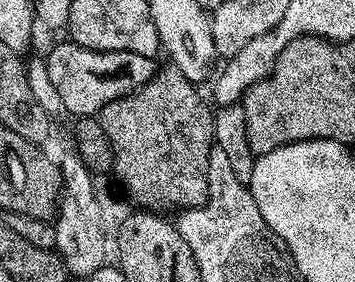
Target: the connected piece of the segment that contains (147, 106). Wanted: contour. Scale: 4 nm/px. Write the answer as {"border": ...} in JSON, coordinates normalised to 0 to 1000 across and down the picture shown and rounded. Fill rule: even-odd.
{"border":[[[468,220],[445,234],[442,262],[414,287],[414,301],[313,358],[313,372],[290,372],[279,426],[290,472],[315,507],[318,606],[352,660],[355,684],[386,716],[377,723],[408,741],[530,741],[566,730],[589,702],[589,532],[606,514],[603,397],[566,355],[555,323],[563,319],[504,259],[493,227]]]}

